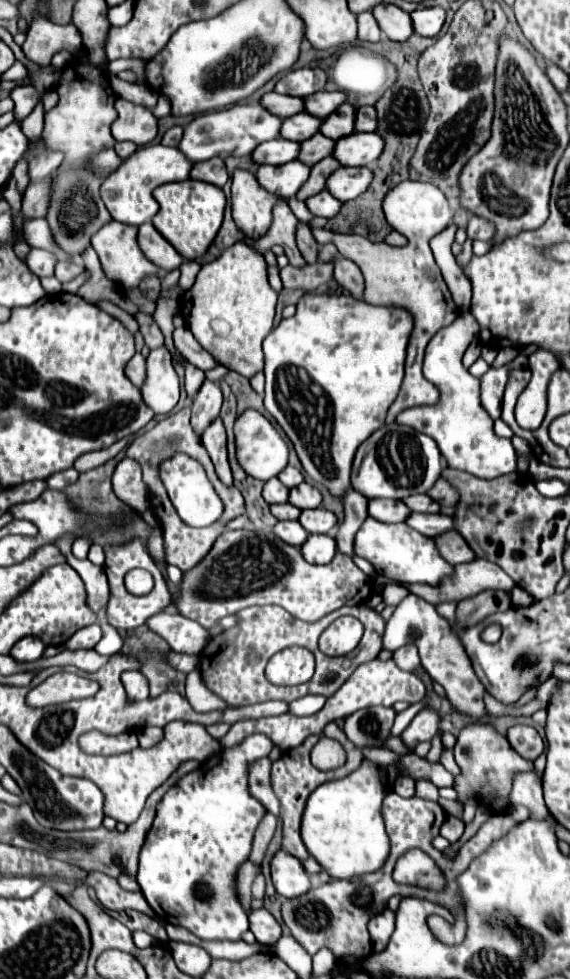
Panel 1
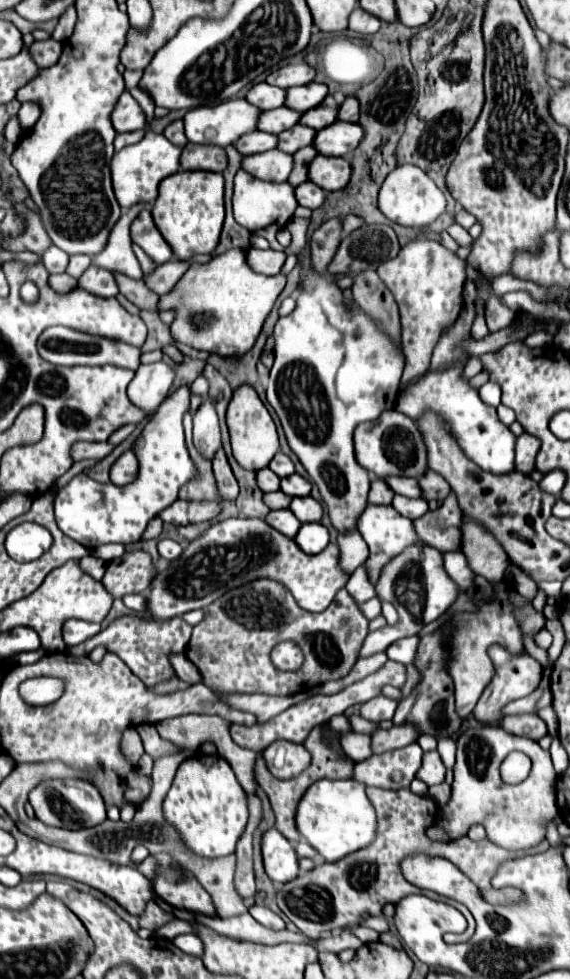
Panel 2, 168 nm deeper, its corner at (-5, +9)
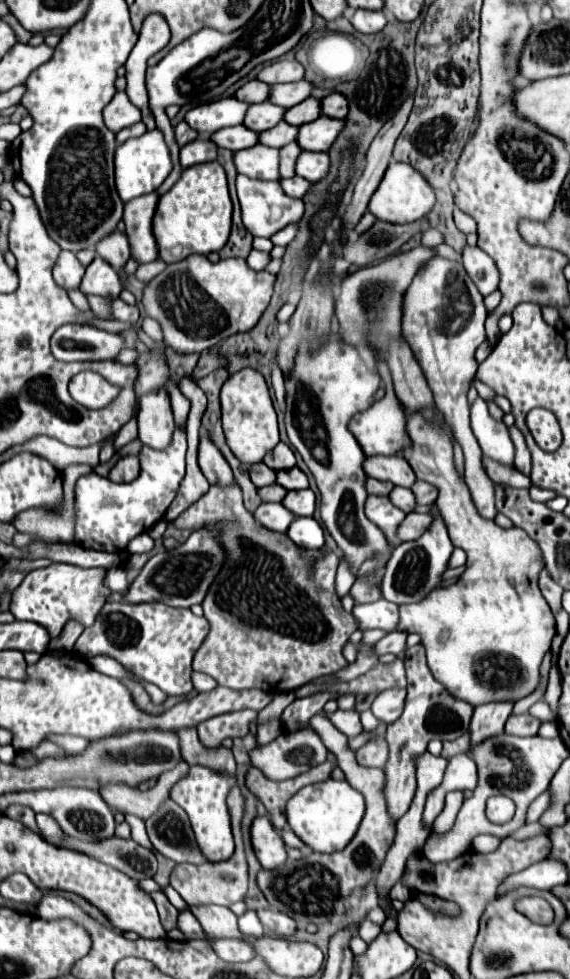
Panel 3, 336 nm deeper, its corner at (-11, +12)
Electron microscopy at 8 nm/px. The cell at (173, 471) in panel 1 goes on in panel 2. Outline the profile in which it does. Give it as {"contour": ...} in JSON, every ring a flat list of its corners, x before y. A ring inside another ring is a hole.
{"contour":[[181,387,169,395,169,399,165,399,159,411,145,425,143,433,133,445,133,451,139,459,137,481,125,487,101,485,89,479,85,473,79,473,65,487,59,487,54,499,54,515,59,529,91,551,103,543,139,541,149,519,177,501,179,487,193,479,199,479,199,471,187,451,183,435,183,413,187,407,189,387]]}

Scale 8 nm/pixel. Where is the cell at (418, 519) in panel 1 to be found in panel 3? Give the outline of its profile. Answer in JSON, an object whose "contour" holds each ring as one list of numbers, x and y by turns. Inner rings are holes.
{"contour":[[395,486,393,492,389,494,389,500,391,500,397,508,401,508,405,514,413,512,413,508,415,508,415,496,413,496,413,492,411,492,409,488]]}

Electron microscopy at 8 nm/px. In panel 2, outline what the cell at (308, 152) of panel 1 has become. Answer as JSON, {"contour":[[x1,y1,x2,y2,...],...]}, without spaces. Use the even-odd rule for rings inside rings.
{"contour":[[295,125,293,129,287,129,283,133,279,133,279,149,285,153,295,153,307,145,313,145,317,131,311,127,303,127,303,125]]}

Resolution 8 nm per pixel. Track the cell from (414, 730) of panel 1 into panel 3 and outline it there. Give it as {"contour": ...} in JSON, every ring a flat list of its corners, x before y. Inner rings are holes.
{"contour":[[377,734,365,746,355,750,355,756,357,756,357,764,365,764,365,768,383,768,387,762,387,756,389,756,385,736]]}

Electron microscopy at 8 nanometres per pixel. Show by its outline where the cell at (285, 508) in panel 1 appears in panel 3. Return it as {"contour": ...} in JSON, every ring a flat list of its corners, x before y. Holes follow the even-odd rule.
{"contour":[[271,484,271,486,265,486,265,488,259,488,257,494,261,496,263,502,281,502,287,494,285,488,281,488,279,484]]}

